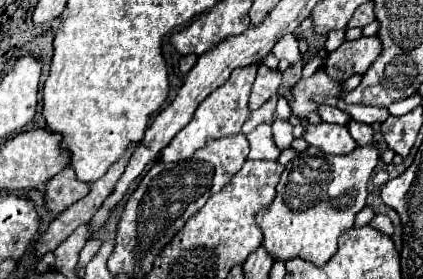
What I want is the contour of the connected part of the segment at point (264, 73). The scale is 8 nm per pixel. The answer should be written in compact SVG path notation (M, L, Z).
M259 63L257 79L255 79L255 85L249 95L249 109L251 111L259 109L271 95L275 95L281 87L281 81L283 81L281 71L271 71L267 65Z

